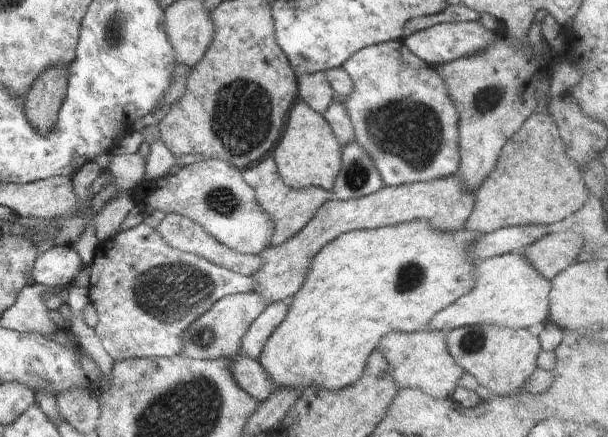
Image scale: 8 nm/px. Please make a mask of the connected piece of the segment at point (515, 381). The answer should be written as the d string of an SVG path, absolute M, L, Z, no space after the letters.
M472 325L446 333L448 351L454 361L486 389L496 396L510 396L520 390L523 383L538 369L537 357L541 352L540 340L528 328L506 329L498 325Z

